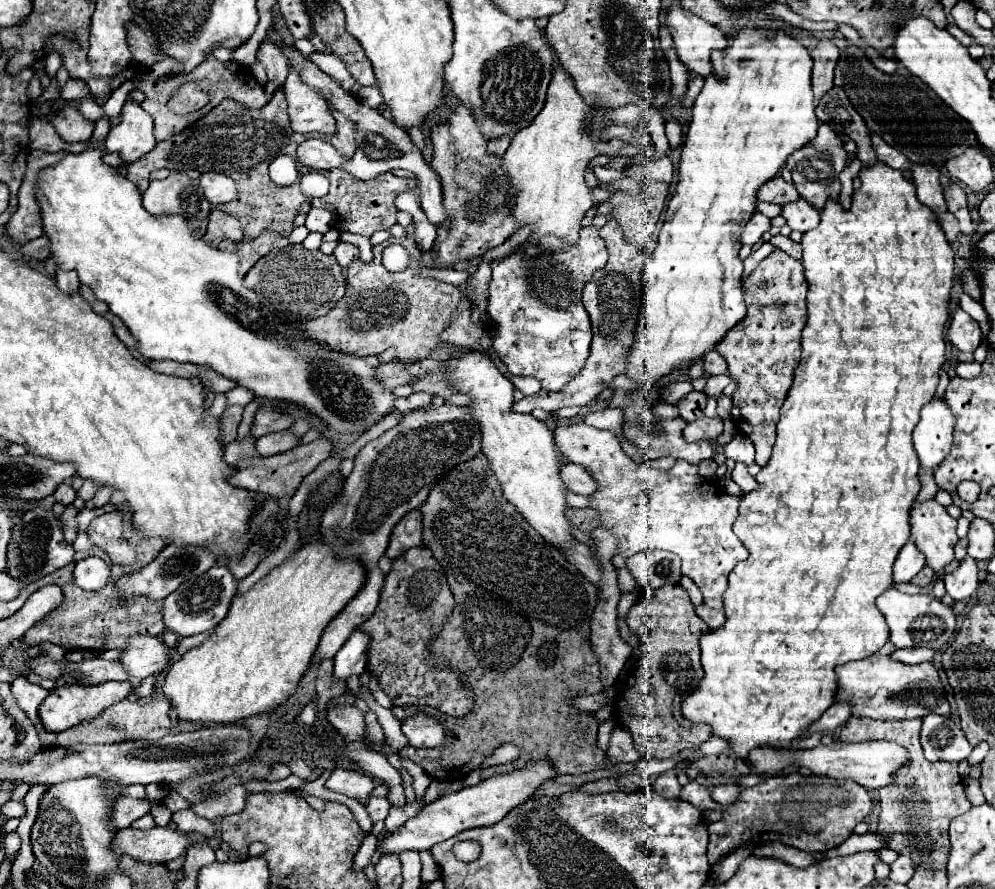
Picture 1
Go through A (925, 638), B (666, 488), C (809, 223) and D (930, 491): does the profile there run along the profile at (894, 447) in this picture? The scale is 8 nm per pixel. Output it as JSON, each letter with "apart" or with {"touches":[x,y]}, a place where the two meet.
{"A":{"touches":[881,611]},"B":{"touches":[742,560]},"C":{"touches":[817,225]},"D":{"touches":[919,482]}}

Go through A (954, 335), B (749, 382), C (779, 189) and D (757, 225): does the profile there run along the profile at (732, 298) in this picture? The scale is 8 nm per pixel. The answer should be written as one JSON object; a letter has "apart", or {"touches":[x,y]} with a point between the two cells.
{"A":"apart","B":{"touches":[741,319]},"C":{"touches":[763,183]},"D":{"touches":[742,230]}}

